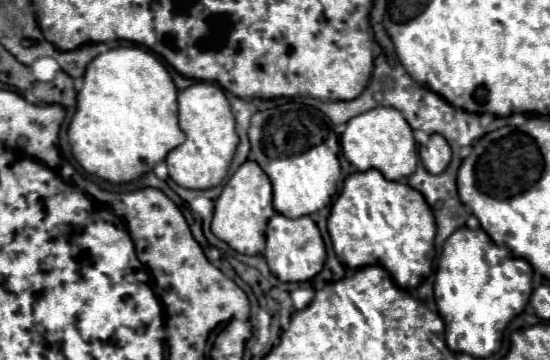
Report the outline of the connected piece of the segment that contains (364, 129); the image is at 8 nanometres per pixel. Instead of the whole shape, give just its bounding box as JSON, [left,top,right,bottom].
[340,106,418,180]

